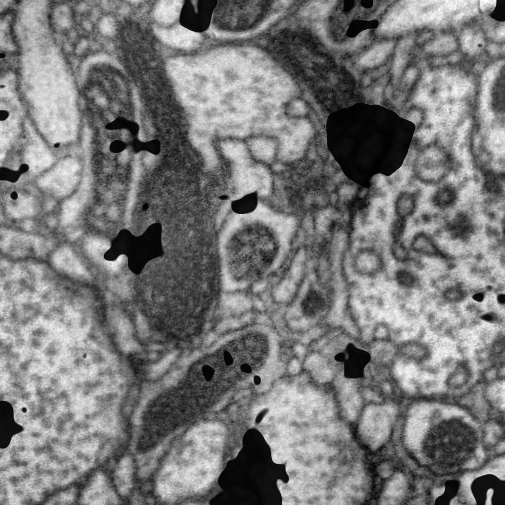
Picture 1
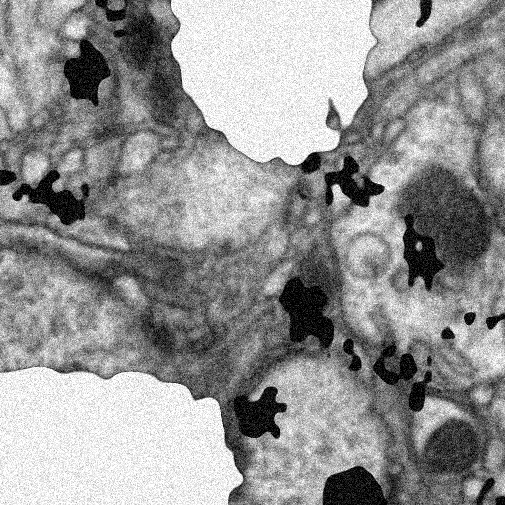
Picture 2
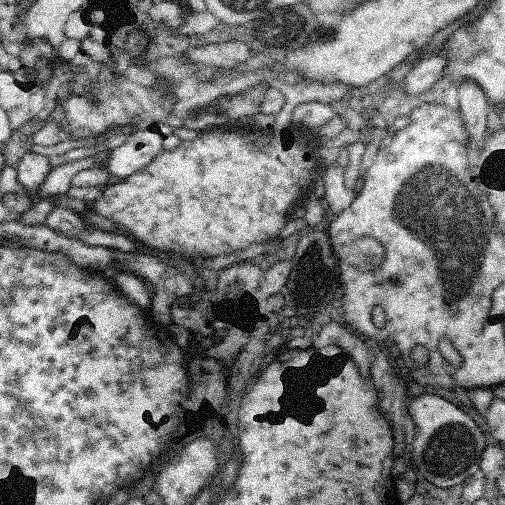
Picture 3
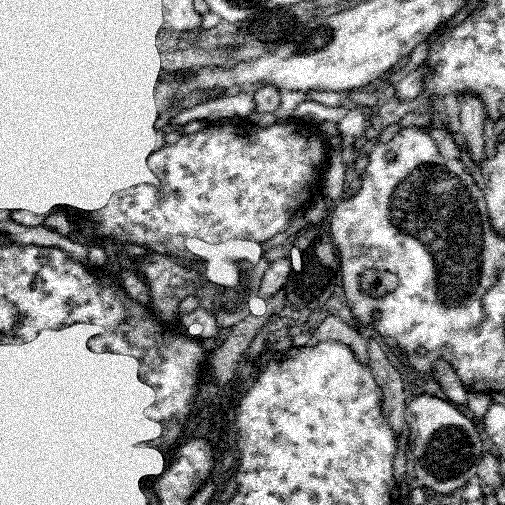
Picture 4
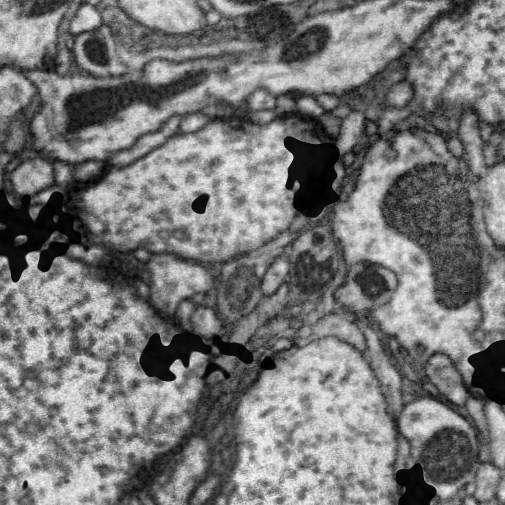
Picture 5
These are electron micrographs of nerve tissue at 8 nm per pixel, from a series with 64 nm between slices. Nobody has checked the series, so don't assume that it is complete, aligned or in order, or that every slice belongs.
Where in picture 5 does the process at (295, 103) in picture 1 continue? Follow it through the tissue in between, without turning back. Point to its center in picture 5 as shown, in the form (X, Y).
(259, 101)

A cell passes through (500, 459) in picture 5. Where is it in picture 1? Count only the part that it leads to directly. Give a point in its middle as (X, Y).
(504, 395)

